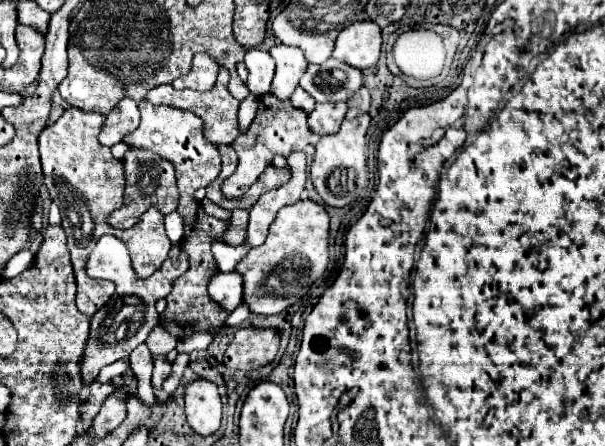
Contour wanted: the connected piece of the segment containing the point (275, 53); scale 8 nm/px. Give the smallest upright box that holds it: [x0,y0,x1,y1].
[268,44,308,98]

